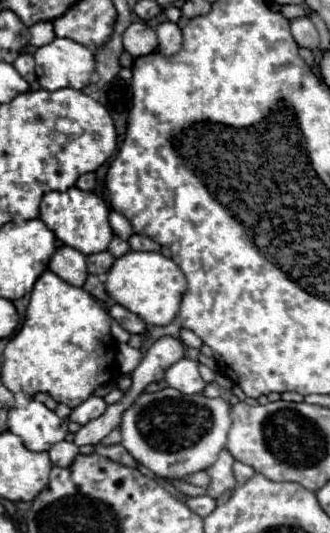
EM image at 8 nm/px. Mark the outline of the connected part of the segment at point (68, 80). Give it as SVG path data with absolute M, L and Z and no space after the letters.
M55 38L51 44L45 44L41 48L37 48L35 52L35 72L39 78L41 88L45 90L61 90L61 88L75 88L75 90L83 90L87 84L91 84L91 74L95 72L95 60L93 60L93 52L71 40L71 38Z

